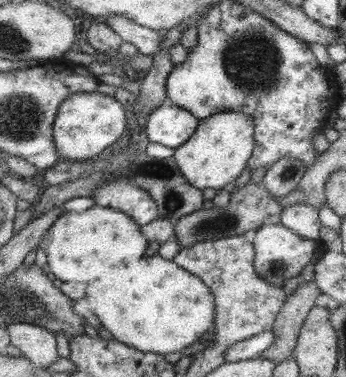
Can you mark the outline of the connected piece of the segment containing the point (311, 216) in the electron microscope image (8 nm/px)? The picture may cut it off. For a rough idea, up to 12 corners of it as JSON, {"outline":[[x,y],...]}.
{"outline":[[307,203],[284,208],[280,222],[299,236],[319,241],[324,225]]}

